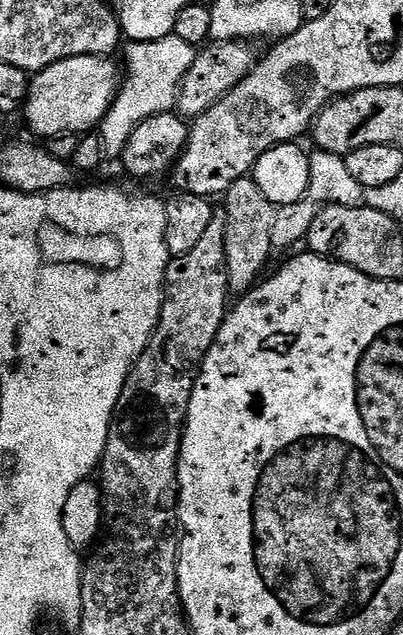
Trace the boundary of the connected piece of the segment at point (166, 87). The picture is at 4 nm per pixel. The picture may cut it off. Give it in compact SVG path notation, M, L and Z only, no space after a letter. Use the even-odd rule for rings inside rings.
M176 36L163 37L153 41L134 41L127 46L128 54L122 60L122 84L116 94L110 111L106 111L98 126L98 135L104 144L105 154L109 158L119 158L123 154L134 127L159 113L175 110L180 96L180 85L184 76L194 63L197 46L186 43Z

